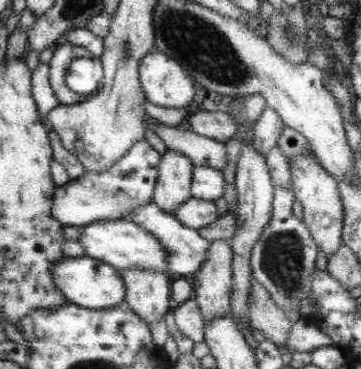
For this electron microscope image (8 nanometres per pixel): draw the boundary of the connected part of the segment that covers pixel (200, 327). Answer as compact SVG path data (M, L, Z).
M194 297L181 304L172 313L175 315L175 322L181 334L191 338L195 343L206 342L205 315Z

